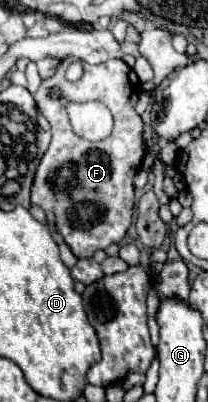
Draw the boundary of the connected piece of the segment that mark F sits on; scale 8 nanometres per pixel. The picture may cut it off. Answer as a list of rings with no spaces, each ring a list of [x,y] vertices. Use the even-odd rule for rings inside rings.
[[[65,58],[55,76],[41,82],[35,92],[35,102],[51,124],[53,140],[37,168],[31,202],[43,210],[55,212],[59,232],[77,258],[91,258],[97,250],[105,250],[109,244],[119,244],[131,226],[135,202],[133,176],[139,172],[145,154],[141,144],[143,120],[135,112],[141,86],[137,74],[123,60],[109,60],[97,66],[85,64],[83,76],[77,82],[69,82],[65,72],[73,62],[73,58]],[[53,88],[61,92],[59,98],[51,96]],[[89,100],[103,102],[113,114],[115,126],[107,140],[87,142],[71,130],[65,104]]]

